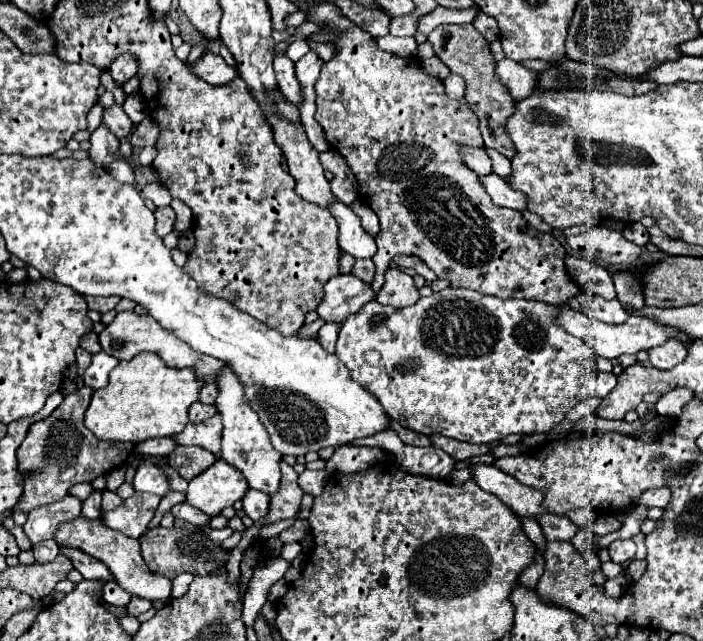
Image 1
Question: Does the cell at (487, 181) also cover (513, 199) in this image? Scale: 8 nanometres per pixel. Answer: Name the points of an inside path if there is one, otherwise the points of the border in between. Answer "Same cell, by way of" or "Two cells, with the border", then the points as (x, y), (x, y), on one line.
Same cell, by way of (501, 190)

